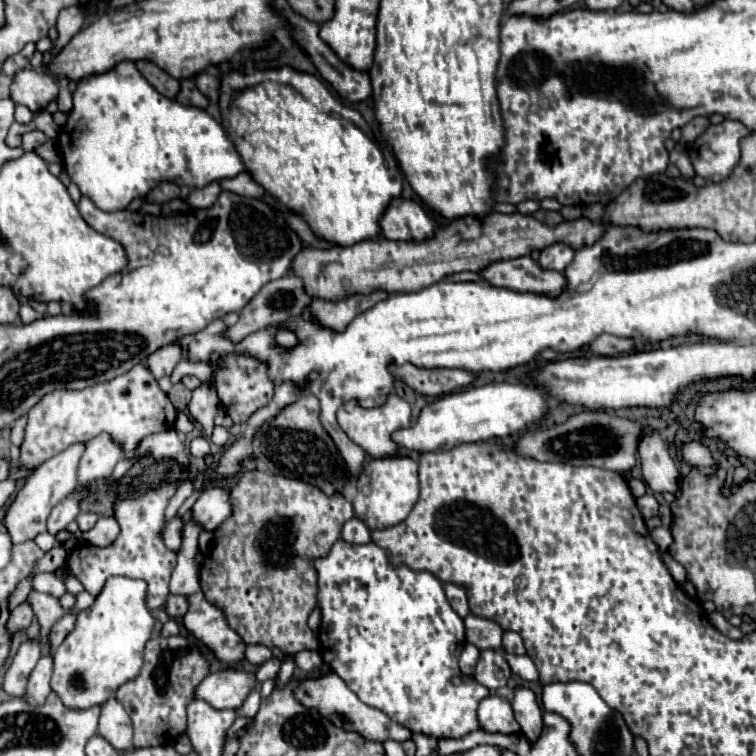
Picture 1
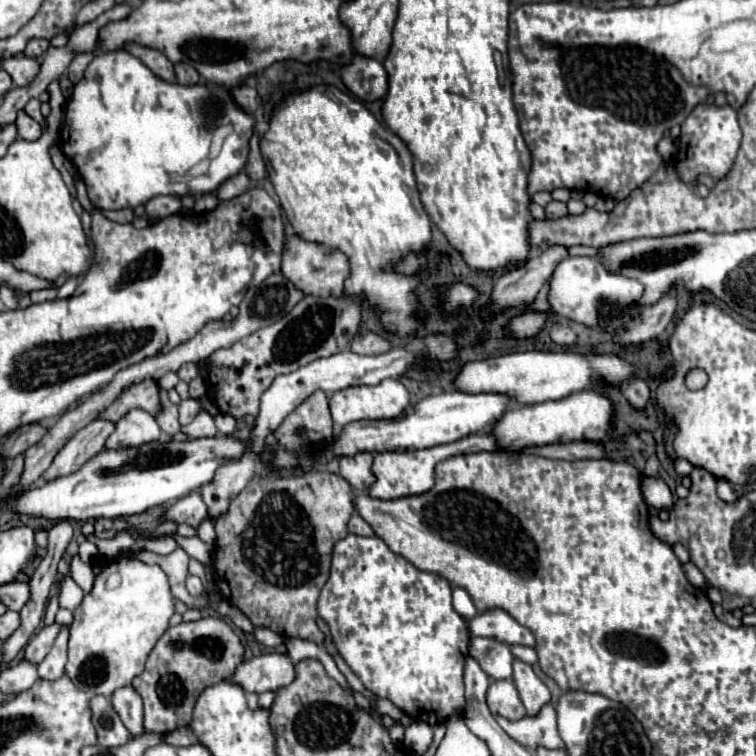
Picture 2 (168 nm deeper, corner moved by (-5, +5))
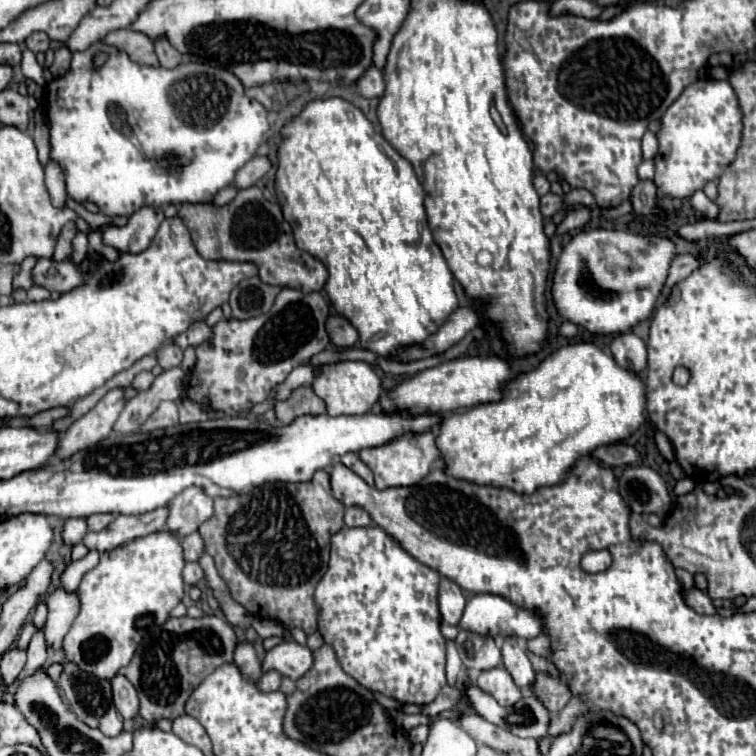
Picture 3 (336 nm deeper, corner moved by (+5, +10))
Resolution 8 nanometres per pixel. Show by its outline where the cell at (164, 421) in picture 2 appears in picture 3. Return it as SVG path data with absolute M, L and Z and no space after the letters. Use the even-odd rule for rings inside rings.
M144 370L144 372L138 372L136 374L136 378L132 380L132 388L136 388L136 390L146 390L146 388L150 388L150 384L152 384L152 380L154 380L154 374L152 372L148 372L148 370Z

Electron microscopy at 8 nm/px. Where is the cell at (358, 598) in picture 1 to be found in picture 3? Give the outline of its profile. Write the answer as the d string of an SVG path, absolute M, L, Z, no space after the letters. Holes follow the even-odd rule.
M380 526L342 528L334 534L330 566L318 582L314 600L318 606L318 630L324 642L334 646L342 670L368 690L402 704L430 704L446 684L446 640L440 634L438 582L440 574L436 570L410 556Z

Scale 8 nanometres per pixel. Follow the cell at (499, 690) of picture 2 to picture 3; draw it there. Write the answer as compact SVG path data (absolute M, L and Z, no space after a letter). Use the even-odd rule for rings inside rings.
M496 666L494 670L484 670L478 676L476 686L494 696L496 702L502 706L512 706L522 698L522 690L512 682L512 676L502 666Z

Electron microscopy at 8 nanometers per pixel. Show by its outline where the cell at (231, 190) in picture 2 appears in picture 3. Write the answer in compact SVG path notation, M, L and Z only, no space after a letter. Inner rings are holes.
M258 156L258 158L254 158L254 160L250 160L244 168L240 168L238 170L238 174L236 174L236 188L250 188L250 186L254 186L268 170L272 168L272 162L266 158L266 156Z

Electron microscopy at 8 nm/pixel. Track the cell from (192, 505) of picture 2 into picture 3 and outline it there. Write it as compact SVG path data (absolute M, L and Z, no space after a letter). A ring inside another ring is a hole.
M156 508L146 514L138 516L124 516L118 514L116 520L108 524L108 528L100 532L88 532L84 538L84 546L88 550L98 550L98 552L112 552L136 538L144 538L148 534L160 532L166 528L166 508Z

